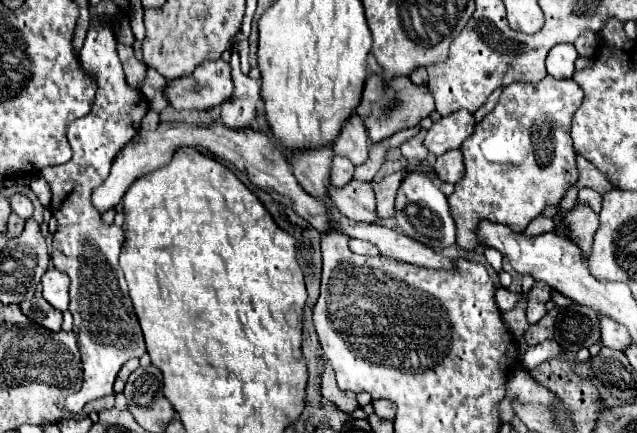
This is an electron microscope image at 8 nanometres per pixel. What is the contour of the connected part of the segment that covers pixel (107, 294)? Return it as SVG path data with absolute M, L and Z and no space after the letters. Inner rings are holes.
M100 16L90 22L80 60L84 70L92 72L98 80L96 100L90 114L66 126L66 136L74 154L72 160L62 166L44 168L42 176L52 188L52 214L58 218L58 232L52 238L52 262L72 280L68 310L74 316L74 334L78 338L83 368L82 388L74 393L74 400L78 406L84 406L91 400L114 394L112 386L122 364L134 356L140 358L146 352L144 336L128 298L124 274L118 266L124 232L116 224L102 224L100 214L96 214L90 204L90 194L108 178L114 156L136 134L134 126L140 126L148 102L124 80L122 62L118 58L118 40L108 18Z

